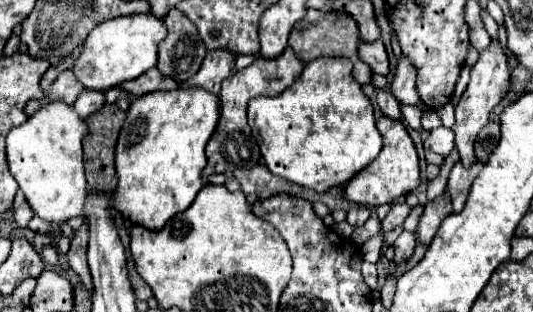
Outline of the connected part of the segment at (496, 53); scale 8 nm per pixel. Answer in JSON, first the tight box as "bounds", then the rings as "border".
{"bounds":[452,41,510,167],"border":[[[492,41],[490,47],[486,47],[484,51],[480,51],[480,59],[478,63],[472,67],[470,73],[470,83],[460,99],[460,103],[456,105],[456,123],[452,127],[452,131],[456,133],[456,149],[460,153],[460,161],[470,167],[470,163],[476,161],[474,157],[474,139],[478,135],[478,131],[488,123],[488,113],[508,95],[510,91],[510,67],[508,67],[508,55],[504,51],[504,47],[498,41]]]}

